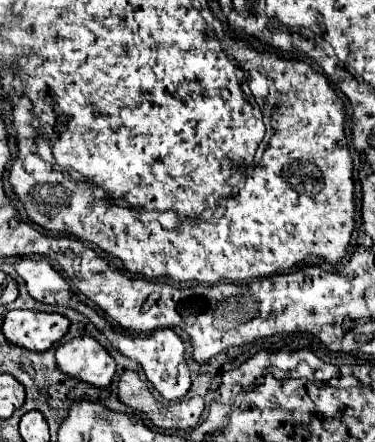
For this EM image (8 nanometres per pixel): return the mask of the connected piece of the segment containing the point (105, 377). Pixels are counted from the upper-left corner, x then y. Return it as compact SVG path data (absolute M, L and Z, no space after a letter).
M90 335L70 339L56 347L56 367L78 381L106 389L114 377L116 363L106 349Z

